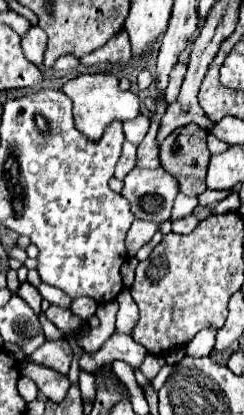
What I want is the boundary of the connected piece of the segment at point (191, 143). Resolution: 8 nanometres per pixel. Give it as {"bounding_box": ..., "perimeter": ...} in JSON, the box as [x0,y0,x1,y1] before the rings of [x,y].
{"bounding_box":[159,124,209,196],"perimeter":[[[197,124],[181,126],[163,140],[159,146],[161,166],[169,172],[183,194],[199,196],[205,192],[205,172],[209,166],[209,150],[207,150],[207,132]]]}

